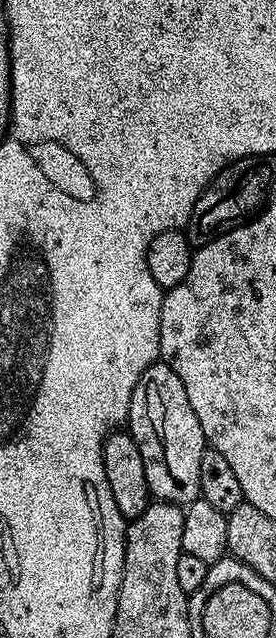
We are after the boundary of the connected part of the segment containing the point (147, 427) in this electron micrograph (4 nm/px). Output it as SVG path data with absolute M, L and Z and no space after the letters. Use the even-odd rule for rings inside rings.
M156 361L141 373L141 381L137 381L133 389L127 423L131 436L137 441L137 449L141 449L145 481L149 481L152 496L180 505L200 498L201 453L205 449L201 421L197 421L197 413L193 413L193 405L189 405L181 377L173 373L168 363Z

